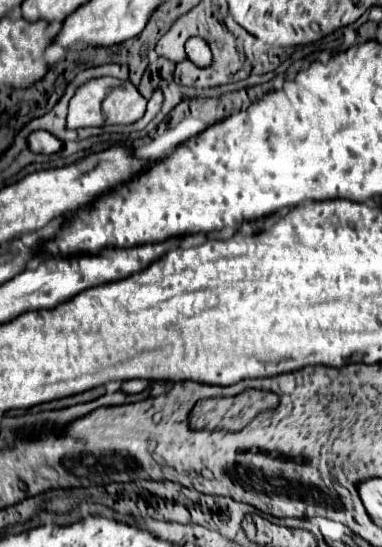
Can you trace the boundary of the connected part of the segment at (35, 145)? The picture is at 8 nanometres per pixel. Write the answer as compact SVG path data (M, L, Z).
M33 132L29 136L29 150L37 152L37 154L55 154L63 150L63 142L59 138L53 138L53 134L49 132Z

